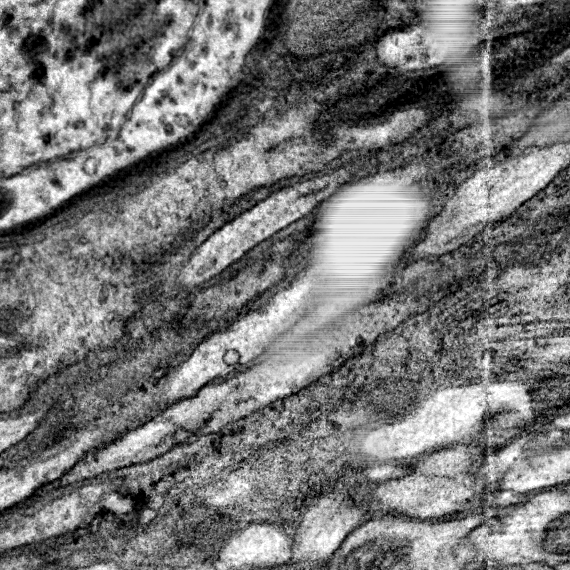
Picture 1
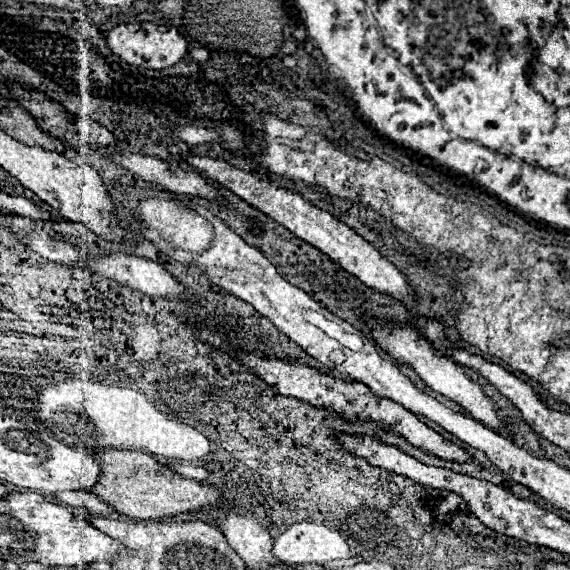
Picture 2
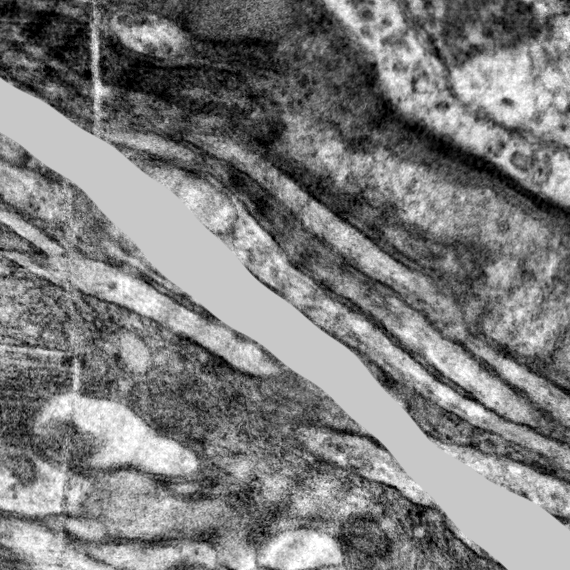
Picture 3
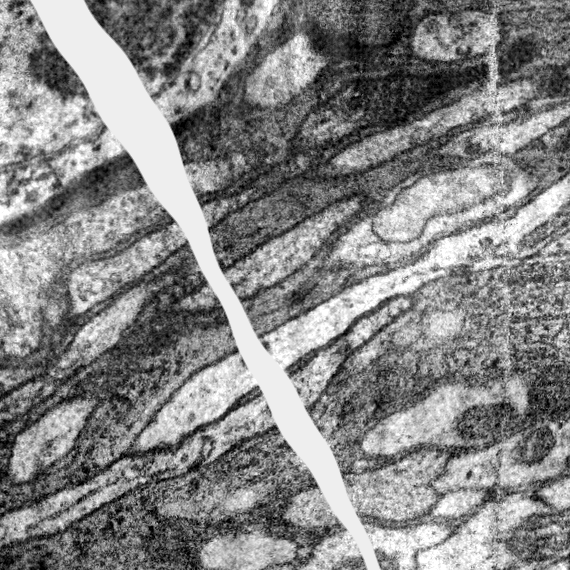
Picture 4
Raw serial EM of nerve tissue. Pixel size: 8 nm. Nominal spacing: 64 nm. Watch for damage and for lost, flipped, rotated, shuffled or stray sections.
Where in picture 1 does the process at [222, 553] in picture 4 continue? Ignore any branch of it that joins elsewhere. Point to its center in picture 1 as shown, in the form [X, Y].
[260, 546]

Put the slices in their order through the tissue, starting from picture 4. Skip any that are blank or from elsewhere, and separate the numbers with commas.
4, 3, 2, 1

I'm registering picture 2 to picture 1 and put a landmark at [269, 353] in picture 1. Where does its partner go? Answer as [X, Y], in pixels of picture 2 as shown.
[300, 353]

